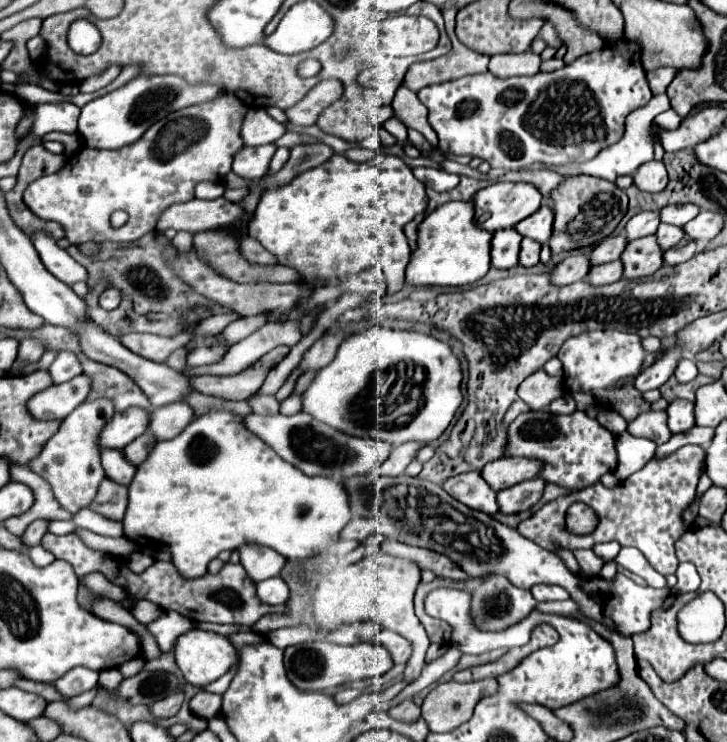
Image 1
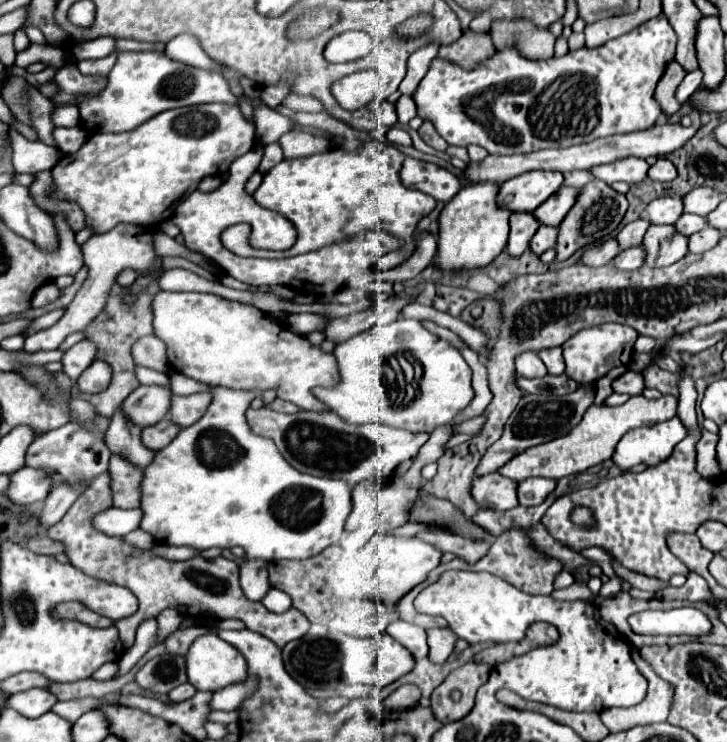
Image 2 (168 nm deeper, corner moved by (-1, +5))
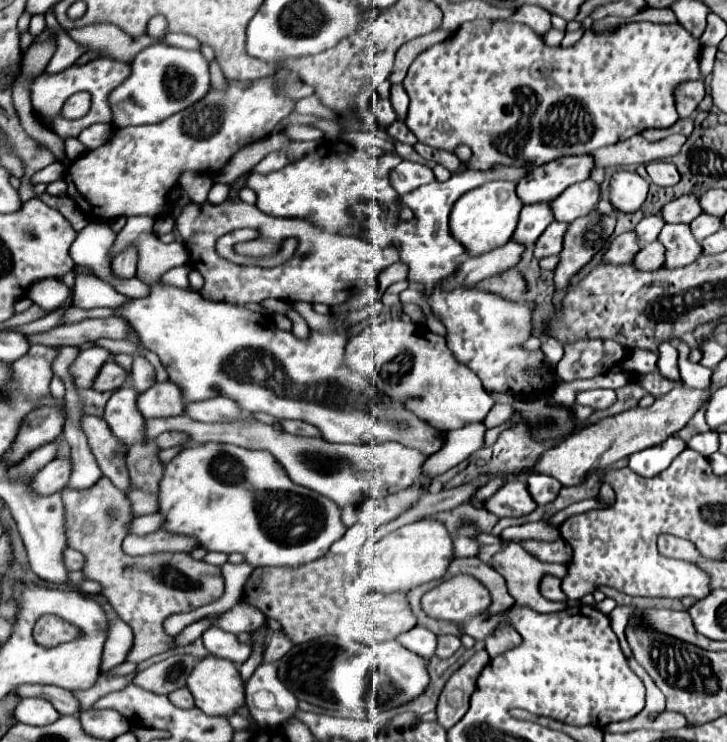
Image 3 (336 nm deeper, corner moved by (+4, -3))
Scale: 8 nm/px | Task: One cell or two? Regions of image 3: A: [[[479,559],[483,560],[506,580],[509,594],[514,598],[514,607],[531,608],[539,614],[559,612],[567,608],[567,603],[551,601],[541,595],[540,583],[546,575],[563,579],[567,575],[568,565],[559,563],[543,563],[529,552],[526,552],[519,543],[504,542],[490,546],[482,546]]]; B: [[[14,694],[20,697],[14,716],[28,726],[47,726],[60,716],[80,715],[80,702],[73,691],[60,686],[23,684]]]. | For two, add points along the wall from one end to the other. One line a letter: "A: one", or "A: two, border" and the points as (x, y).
A: one
B: two, border (20, 698), (25, 696), (42, 697), (60, 715)

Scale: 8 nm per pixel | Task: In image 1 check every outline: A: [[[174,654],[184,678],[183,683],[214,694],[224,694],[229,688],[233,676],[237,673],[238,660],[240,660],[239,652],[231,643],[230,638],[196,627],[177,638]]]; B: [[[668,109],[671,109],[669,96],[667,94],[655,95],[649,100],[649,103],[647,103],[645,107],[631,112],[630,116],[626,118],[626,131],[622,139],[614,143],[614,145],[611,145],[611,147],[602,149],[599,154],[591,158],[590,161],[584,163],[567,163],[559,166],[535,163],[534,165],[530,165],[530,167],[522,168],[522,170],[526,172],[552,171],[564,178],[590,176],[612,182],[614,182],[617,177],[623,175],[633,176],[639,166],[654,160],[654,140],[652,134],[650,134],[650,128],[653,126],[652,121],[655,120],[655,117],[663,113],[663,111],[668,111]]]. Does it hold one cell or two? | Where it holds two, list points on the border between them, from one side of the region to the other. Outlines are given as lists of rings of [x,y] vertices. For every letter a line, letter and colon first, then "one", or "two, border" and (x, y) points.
A: two, border (237, 664), (217, 680), (201, 688)
B: one

